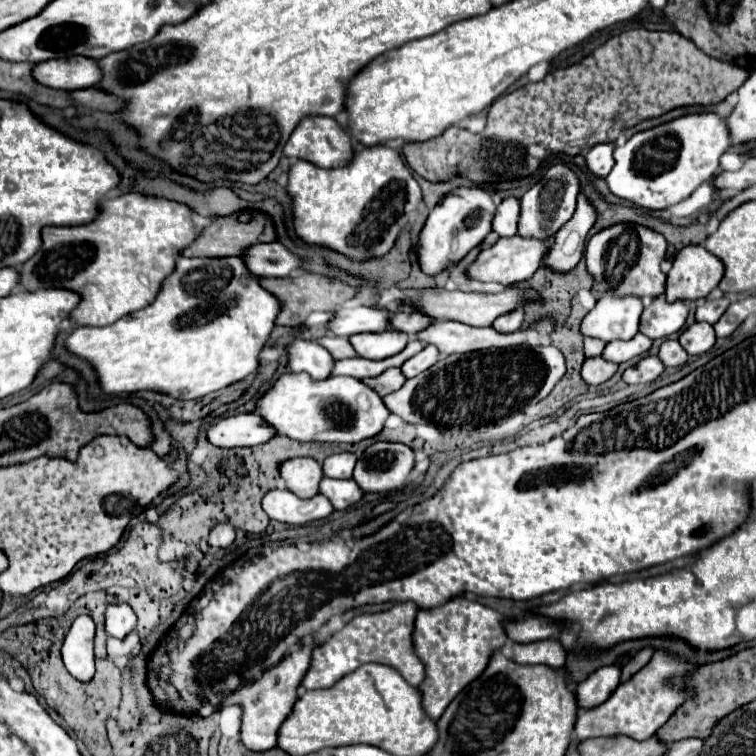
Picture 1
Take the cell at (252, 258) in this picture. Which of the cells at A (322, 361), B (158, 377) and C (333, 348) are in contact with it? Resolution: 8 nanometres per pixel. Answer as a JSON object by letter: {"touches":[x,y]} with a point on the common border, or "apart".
{"A":"apart","B":{"touches":[246,268]},"C":"apart"}

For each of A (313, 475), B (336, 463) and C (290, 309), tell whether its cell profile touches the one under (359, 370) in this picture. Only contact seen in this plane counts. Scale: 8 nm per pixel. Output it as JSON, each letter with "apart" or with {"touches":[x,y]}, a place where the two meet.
{"A":"apart","B":"apart","C":"apart"}

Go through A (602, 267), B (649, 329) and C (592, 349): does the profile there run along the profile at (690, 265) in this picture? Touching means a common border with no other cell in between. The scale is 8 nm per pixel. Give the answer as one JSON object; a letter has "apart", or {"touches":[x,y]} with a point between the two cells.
{"A":{"touches":[664,284]},"B":{"touches":[675,301]},"C":"apart"}

